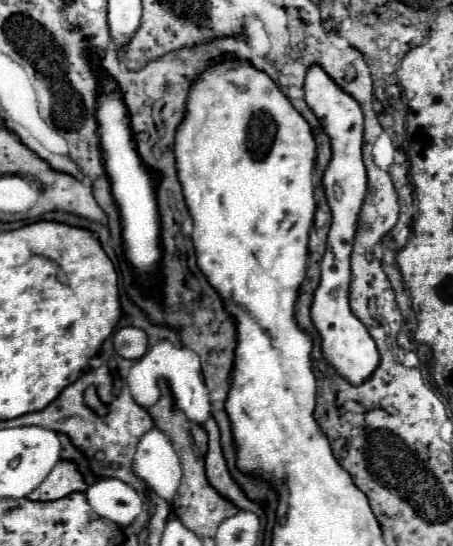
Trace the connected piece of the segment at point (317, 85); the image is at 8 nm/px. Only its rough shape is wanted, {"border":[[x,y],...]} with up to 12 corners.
{"border":[[319,65],[303,91],[331,139],[333,221],[311,319],[325,359],[367,381],[379,351],[349,309],[349,259],[367,193],[363,113]]}

